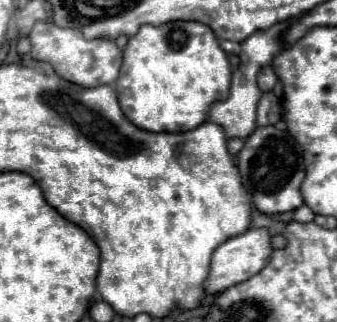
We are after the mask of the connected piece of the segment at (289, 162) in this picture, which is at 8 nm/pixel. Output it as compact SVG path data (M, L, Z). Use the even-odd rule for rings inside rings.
M275 126L255 128L255 132L247 138L243 150L239 152L237 164L239 164L243 184L251 192L257 210L265 214L281 214L303 206L303 196L299 190L305 178L303 152L297 140L287 132L277 130Z

